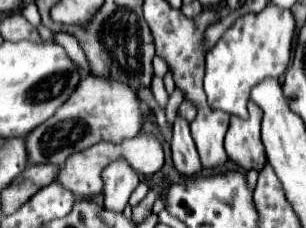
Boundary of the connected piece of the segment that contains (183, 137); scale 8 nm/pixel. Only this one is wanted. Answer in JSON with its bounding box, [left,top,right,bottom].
[172,113,200,175]

